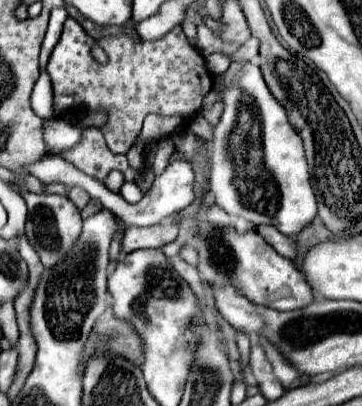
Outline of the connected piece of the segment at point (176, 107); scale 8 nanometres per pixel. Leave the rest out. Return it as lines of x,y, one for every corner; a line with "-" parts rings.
68,17
46,71
52,79
54,107
58,111
68,107
108,111
108,119
99,129
106,131
104,128
112,124
112,130
103,132
112,153
126,153
132,147
148,113
188,117
200,109
204,95
212,89
208,69
204,79
204,57
188,43
180,25
156,41
136,41
132,35
112,35
112,41
106,41
106,49
110,49
110,61
106,65
94,61
90,55
92,45
94,39

